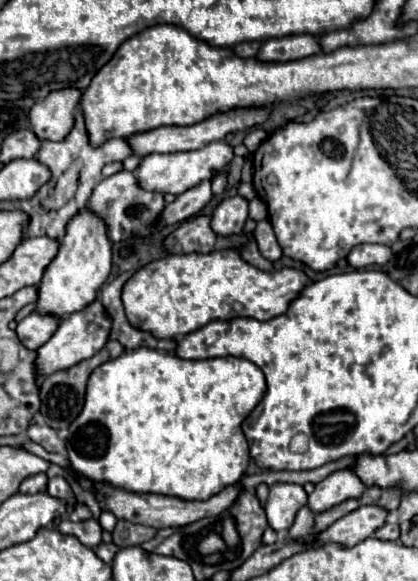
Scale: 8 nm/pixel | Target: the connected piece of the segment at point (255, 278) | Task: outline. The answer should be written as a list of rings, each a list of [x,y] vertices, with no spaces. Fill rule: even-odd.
[[[225,248],[209,254],[171,254],[153,260],[125,282],[121,298],[129,324],[161,340],[195,332],[211,320],[231,320],[237,316],[269,320],[283,314],[305,284],[307,276],[299,270],[263,272],[241,260],[235,248]],[[233,302],[243,304],[241,314],[233,312]]]

